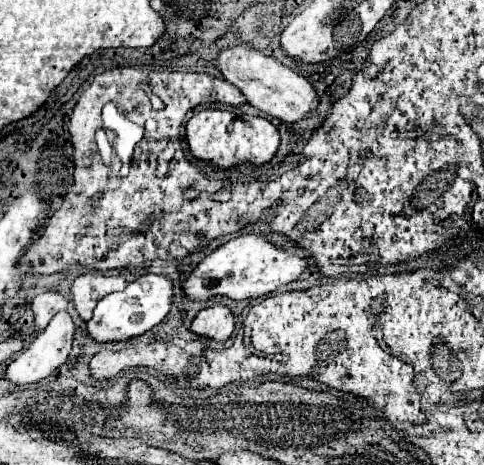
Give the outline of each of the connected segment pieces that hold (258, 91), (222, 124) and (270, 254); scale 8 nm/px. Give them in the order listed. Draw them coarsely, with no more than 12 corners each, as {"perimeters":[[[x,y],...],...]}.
{"perimeters":[[[250,42],[216,68],[254,108],[298,122],[318,106],[292,68]],[[208,108],[186,124],[190,152],[214,166],[266,164],[272,122]],[[266,234],[236,236],[184,282],[190,298],[246,300],[310,268]]]}

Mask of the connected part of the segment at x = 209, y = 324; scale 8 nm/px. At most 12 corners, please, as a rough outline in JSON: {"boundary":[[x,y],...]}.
{"boundary":[[212,304],[196,314],[190,328],[224,342],[234,332],[232,310]]}

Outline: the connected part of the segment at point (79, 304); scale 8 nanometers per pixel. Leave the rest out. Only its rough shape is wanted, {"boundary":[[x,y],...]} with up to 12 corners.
{"boundary":[[90,270],[72,282],[82,320],[100,298],[126,288],[120,274]]}

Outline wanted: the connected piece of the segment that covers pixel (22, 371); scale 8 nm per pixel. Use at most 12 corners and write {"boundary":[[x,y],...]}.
{"boundary":[[58,312],[12,360],[12,384],[36,384],[62,366],[76,326]]}

